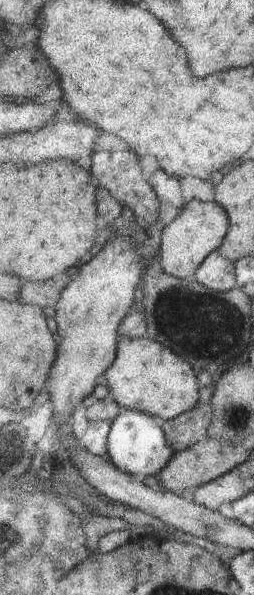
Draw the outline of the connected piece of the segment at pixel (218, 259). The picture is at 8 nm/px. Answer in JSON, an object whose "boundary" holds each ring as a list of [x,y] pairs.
{"boundary":[[[219,250],[208,256],[195,274],[195,279],[200,284],[222,292],[236,288],[236,277],[235,263],[222,256]]]}

